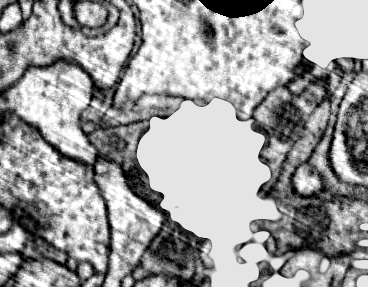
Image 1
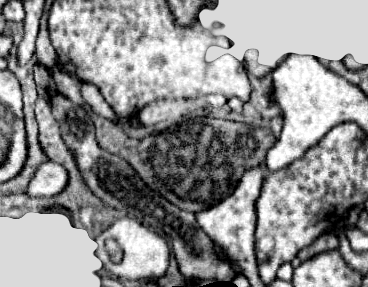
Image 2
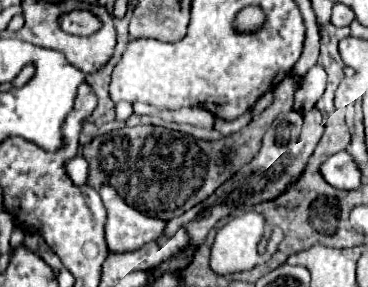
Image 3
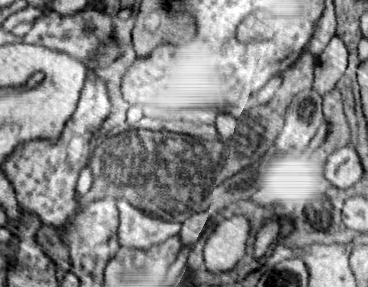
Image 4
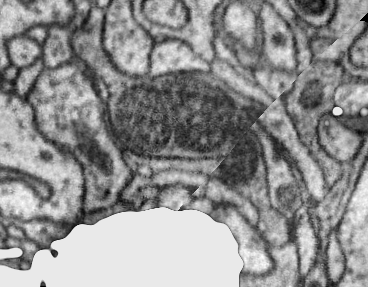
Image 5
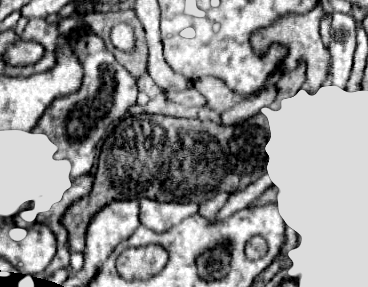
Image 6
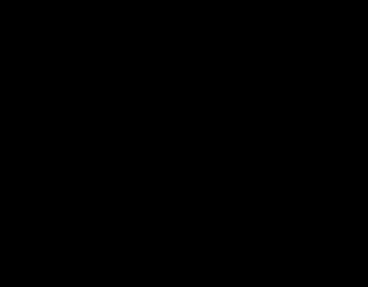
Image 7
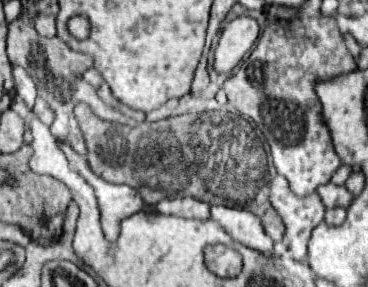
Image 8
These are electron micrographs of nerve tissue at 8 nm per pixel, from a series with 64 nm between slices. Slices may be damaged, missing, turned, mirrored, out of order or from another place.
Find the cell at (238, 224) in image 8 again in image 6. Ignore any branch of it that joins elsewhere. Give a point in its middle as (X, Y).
(116, 221)

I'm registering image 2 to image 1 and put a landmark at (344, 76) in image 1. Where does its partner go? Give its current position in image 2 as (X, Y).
(23, 76)

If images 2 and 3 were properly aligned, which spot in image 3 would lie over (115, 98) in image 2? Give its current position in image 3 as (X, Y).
(239, 107)

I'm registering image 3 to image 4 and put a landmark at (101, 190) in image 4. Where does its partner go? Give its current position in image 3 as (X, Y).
(95, 186)

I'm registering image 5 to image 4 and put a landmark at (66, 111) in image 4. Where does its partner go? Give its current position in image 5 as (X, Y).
(75, 163)

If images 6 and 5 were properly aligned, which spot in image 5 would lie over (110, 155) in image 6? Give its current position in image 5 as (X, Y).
(120, 112)

